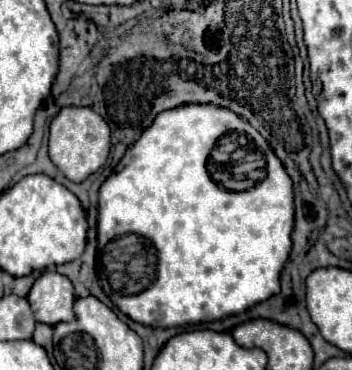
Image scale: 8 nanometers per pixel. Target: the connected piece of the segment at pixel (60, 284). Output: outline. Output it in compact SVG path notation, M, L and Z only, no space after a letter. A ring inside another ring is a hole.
M47 270L35 280L27 300L37 322L55 326L57 322L67 322L75 318L73 284L67 276L55 270Z

